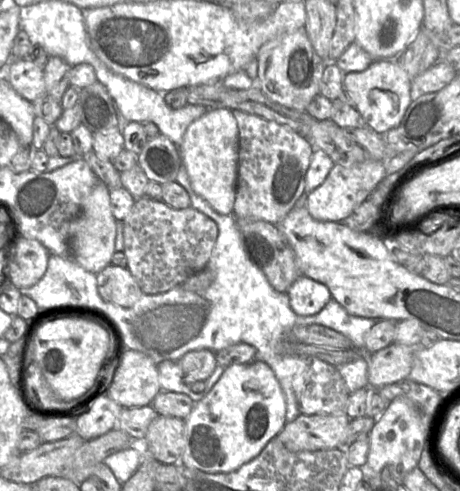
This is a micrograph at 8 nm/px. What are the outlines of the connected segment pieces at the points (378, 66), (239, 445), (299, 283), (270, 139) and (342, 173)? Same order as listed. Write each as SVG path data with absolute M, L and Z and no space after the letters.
M396 60L374 61L362 72L343 75L343 85L355 102L355 109L365 121L366 127L378 134L385 134L399 126L407 108L414 99L411 79Z
M262 360L233 364L224 369L213 388L200 401L185 421L185 448L179 464L207 473L232 472L260 454L268 442L277 437L286 424L286 403L281 385Z
M301 275L286 293L293 312L299 316L319 313L332 299L329 289L322 283Z
M240 110L232 111L239 131L238 169L233 216L277 225L305 194L305 176L313 147L285 125Z
M371 158L351 167L334 164L325 181L315 190L307 193L306 208L311 217L317 221L342 222L353 213L385 176L383 162Z

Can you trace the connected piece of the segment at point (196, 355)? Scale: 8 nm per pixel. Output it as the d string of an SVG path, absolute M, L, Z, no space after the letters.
M209 349L194 350L179 360L183 380L187 385L206 381L218 365L215 353Z

